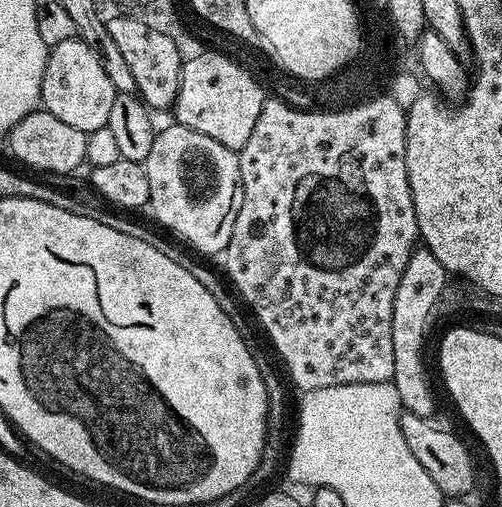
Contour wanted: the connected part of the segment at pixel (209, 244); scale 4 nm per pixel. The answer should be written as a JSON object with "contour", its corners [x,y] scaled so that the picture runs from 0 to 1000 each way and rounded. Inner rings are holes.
{"contour":[[[341,243],[335,254],[311,260],[289,331],[297,345],[297,412],[309,418],[311,432],[337,458],[351,460],[359,477],[375,475],[390,501],[442,501],[464,464],[464,440],[472,440],[484,391],[470,296],[416,274],[416,266],[400,266],[400,258]]]}

